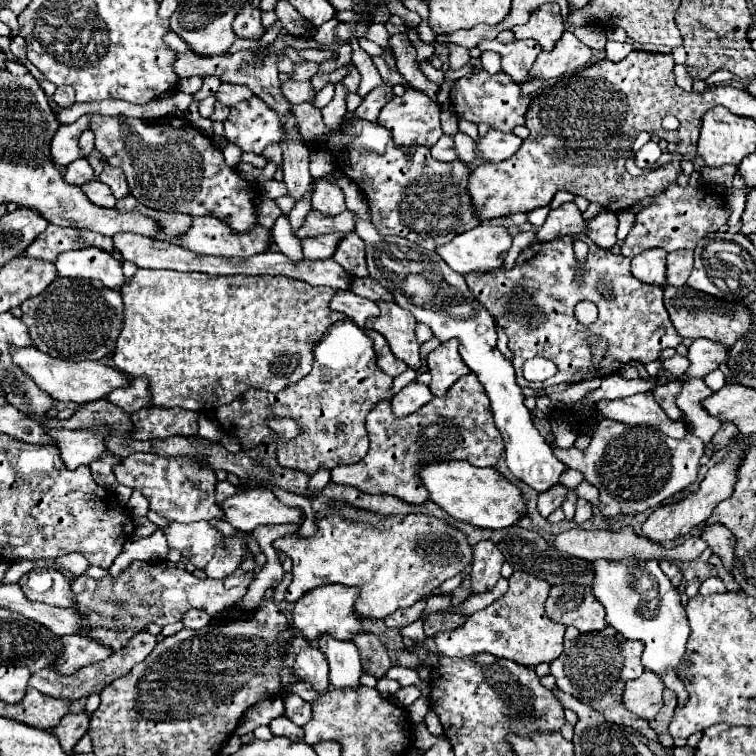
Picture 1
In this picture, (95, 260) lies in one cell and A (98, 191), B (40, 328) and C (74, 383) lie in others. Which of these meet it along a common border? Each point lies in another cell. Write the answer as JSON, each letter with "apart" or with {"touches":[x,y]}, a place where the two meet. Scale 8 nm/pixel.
{"A":"apart","B":{"touches":[90,278]},"C":"apart"}

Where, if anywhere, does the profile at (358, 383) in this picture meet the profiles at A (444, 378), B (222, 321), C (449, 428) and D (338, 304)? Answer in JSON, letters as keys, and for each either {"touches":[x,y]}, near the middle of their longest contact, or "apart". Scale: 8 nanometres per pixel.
{"A":"apart","B":{"touches":[289,383]},"C":{"touches":[367,436]},"D":{"touches":[353,322]}}

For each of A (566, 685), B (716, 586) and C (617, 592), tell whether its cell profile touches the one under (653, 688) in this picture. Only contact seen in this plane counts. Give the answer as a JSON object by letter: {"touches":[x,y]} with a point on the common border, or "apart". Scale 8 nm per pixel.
{"A":{"touches":[622,694]},"B":"apart","C":{"touches":[653,672]}}

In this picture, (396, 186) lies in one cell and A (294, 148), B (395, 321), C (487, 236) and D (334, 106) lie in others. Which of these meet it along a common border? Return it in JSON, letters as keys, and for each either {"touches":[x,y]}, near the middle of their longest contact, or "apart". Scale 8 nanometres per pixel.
{"A":{"touches":[302,143]},"B":"apart","C":{"touches":[456,235]},"D":{"touches":[326,124]}}

